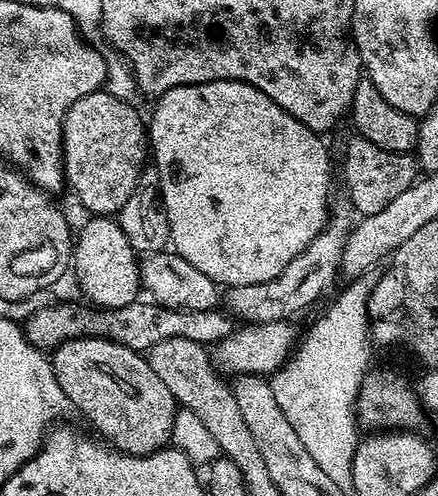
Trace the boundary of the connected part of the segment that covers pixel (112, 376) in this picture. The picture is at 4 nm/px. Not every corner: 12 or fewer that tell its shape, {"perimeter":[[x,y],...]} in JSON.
{"perimeter":[[84,336],[53,376],[112,449],[170,443],[179,406],[142,353]]}

